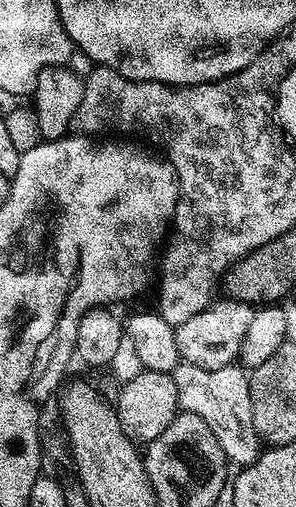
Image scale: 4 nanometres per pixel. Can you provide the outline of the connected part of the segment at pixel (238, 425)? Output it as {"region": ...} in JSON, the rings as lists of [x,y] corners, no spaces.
{"region":[[[182,361],[171,376],[178,390],[181,410],[192,412],[205,421],[231,464],[238,467],[252,464],[262,453],[262,440],[254,429],[247,372],[235,364],[214,371]]]}

